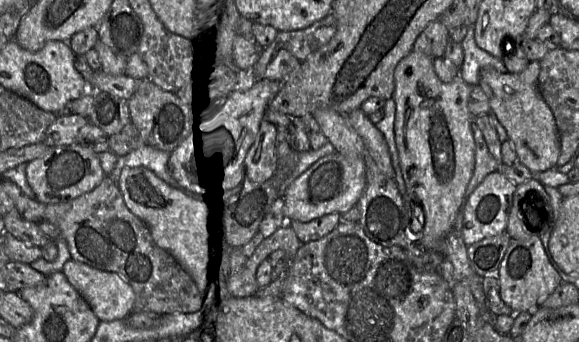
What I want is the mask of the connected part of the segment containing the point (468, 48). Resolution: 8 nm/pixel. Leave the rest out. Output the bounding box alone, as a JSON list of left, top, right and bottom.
[460,26,508,85]

